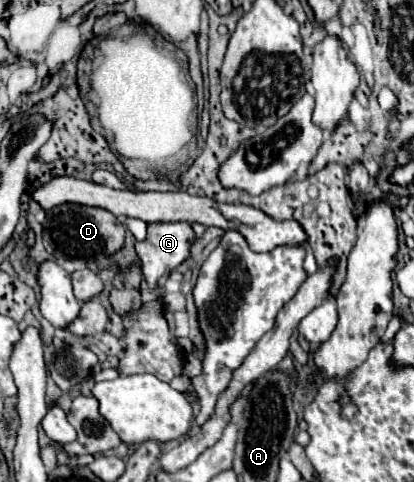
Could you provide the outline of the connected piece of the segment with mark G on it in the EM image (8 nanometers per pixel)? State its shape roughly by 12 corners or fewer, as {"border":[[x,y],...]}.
{"border":[[149,223],[135,243],[151,289],[189,255],[189,223]]}

